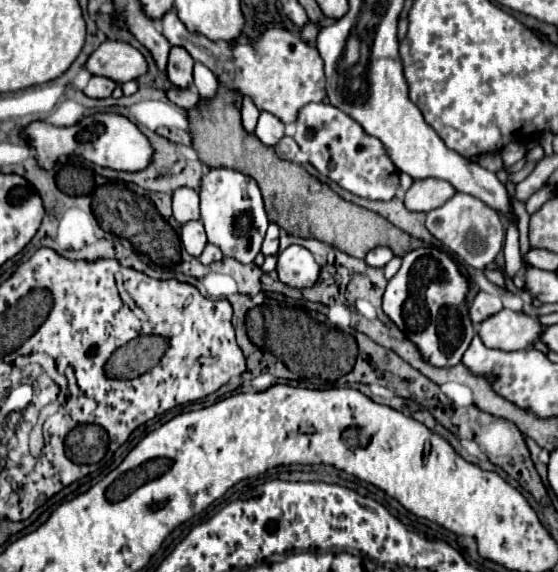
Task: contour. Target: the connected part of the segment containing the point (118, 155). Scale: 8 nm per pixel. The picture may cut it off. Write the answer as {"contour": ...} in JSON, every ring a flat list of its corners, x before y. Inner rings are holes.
{"contour":[[95,113,73,127,55,127,47,121,33,121,21,129,21,139,37,151,37,163,47,171,51,171,63,155,79,155,99,167,115,171,141,171,149,165,153,153,147,137,137,129,137,125,117,113]]}

